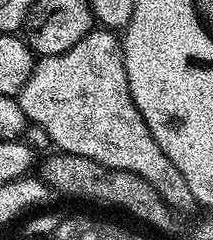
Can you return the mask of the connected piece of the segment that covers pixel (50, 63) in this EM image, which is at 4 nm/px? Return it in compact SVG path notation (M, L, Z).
M91 29L64 54L39 58L35 62L34 71L16 98L24 109L27 120L40 125L40 129L48 133L51 144L58 151L88 157L105 167L136 173L136 177L144 177L144 181L148 181L148 185L152 185L152 189L160 193L160 197L171 209L195 206L196 201L188 189L188 181L184 181L184 177L180 177L180 169L176 169L176 165L172 165L172 161L164 157L160 145L156 145L156 137L152 137L148 125L144 125L140 109L136 109L136 101L132 101L128 73L124 69L122 40L113 30Z

